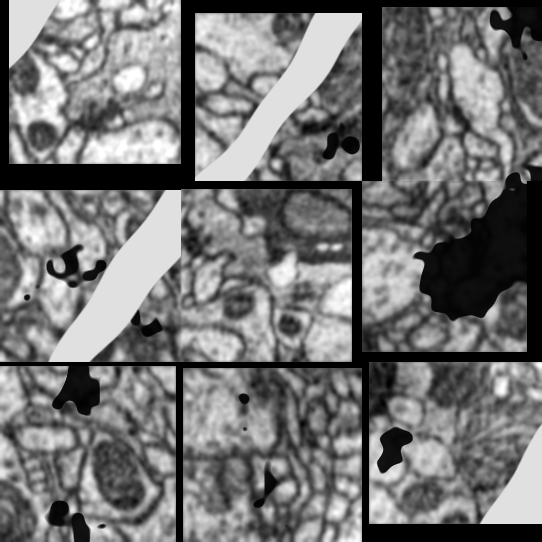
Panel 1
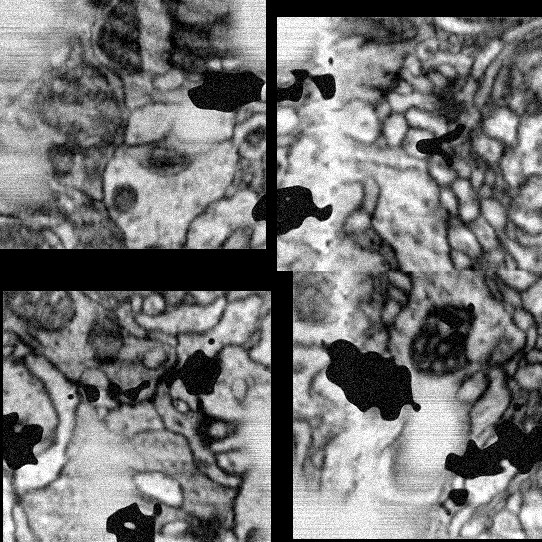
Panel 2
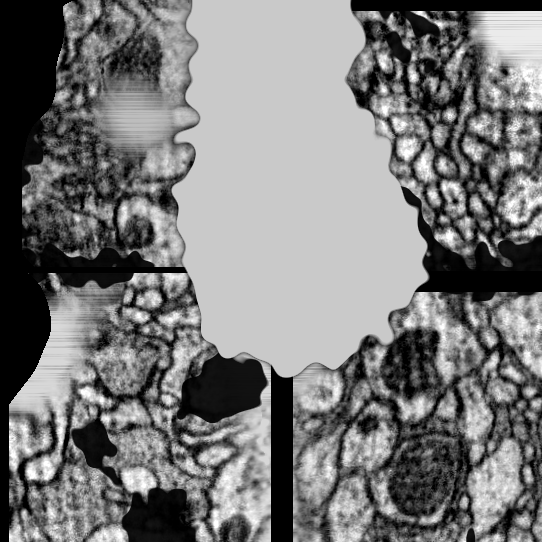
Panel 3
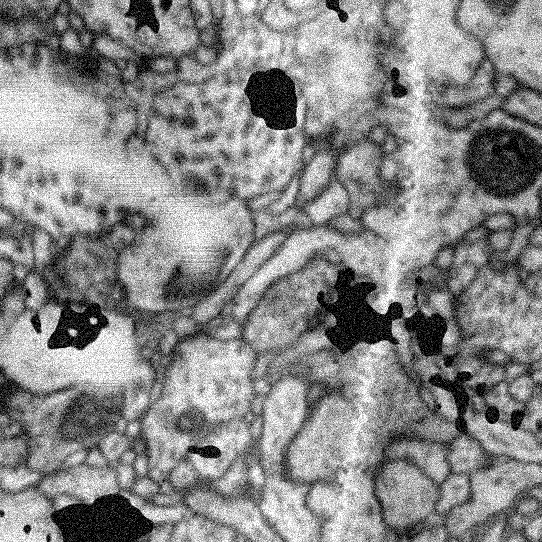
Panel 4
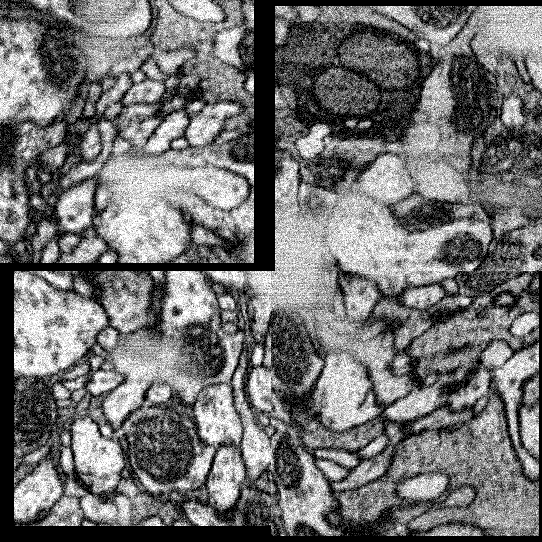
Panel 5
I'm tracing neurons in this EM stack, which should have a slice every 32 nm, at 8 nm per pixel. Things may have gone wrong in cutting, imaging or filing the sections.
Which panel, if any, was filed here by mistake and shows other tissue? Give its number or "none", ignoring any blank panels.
4

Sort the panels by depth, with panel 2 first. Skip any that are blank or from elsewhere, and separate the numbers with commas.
2, 3, 1, 5

